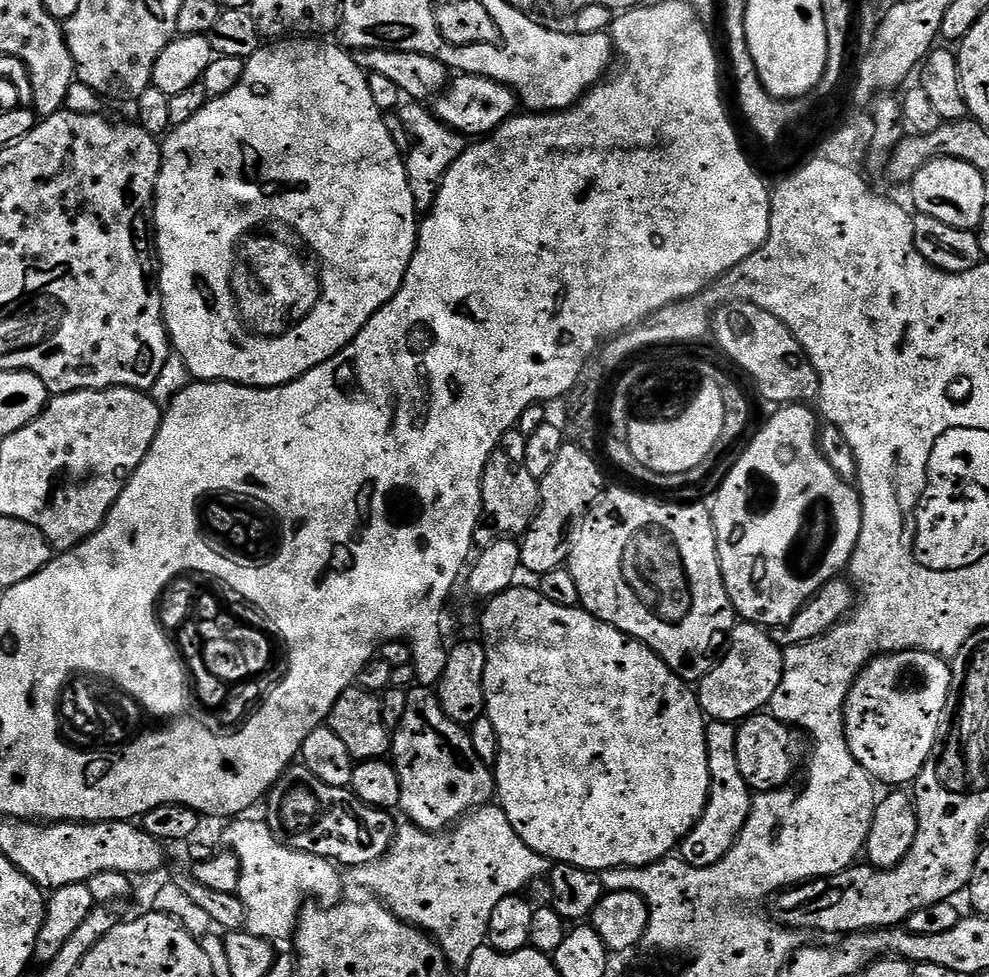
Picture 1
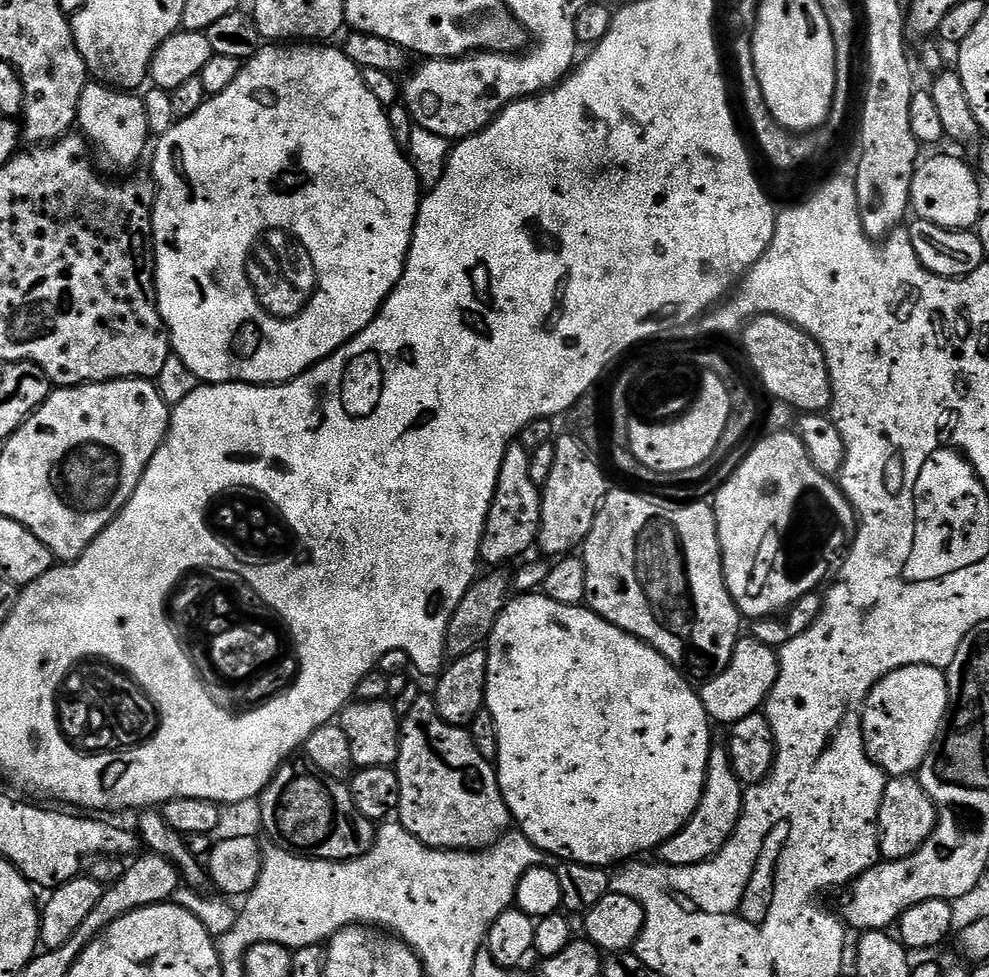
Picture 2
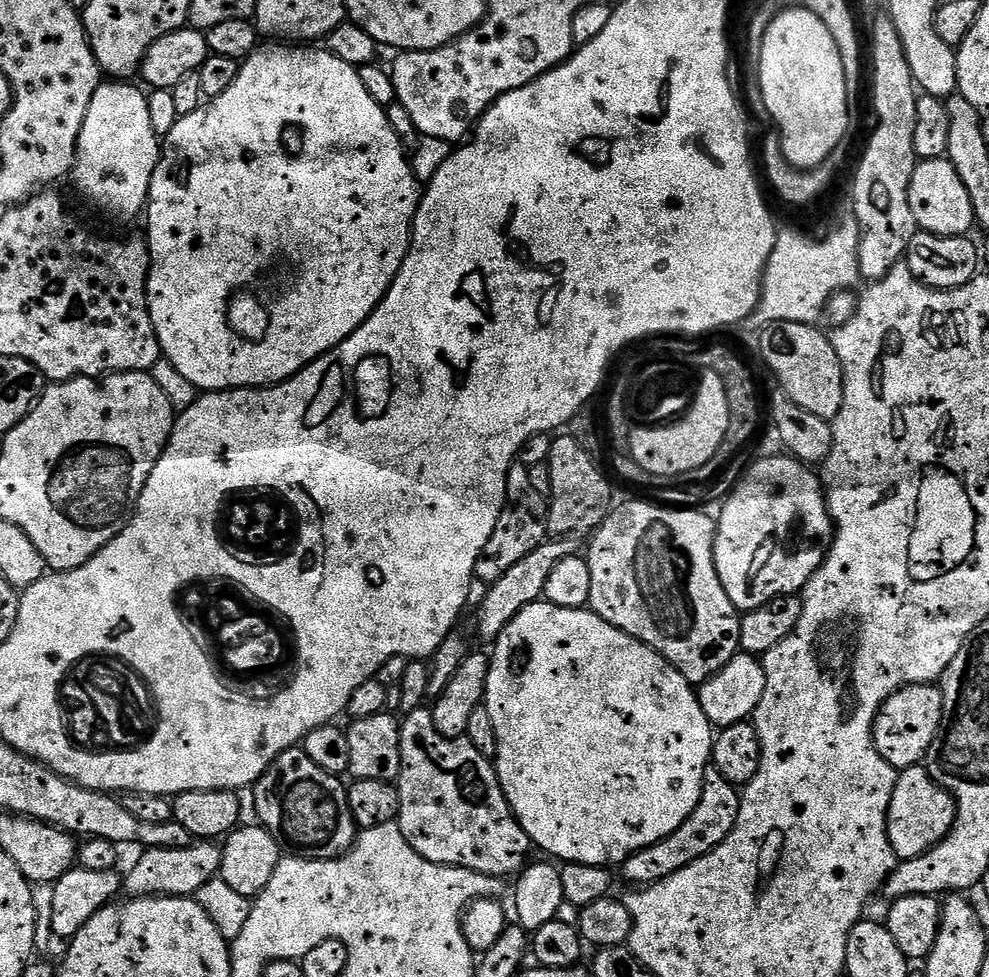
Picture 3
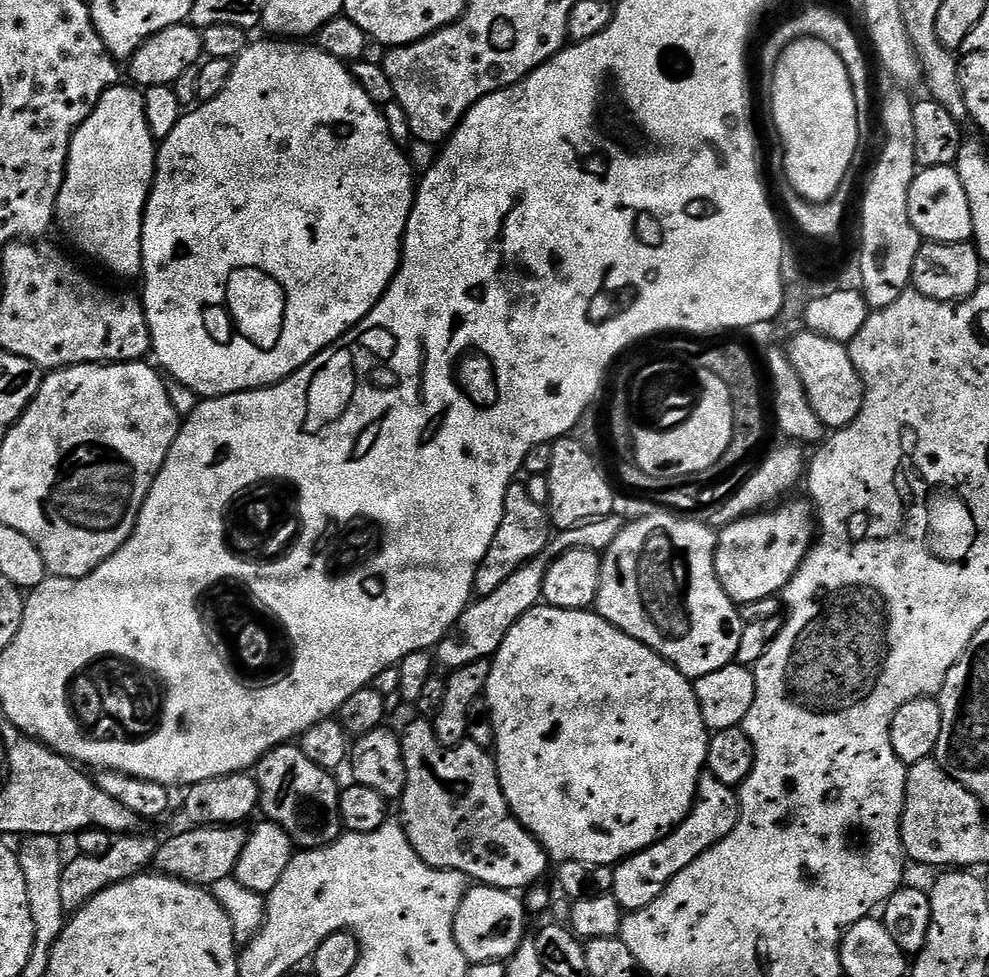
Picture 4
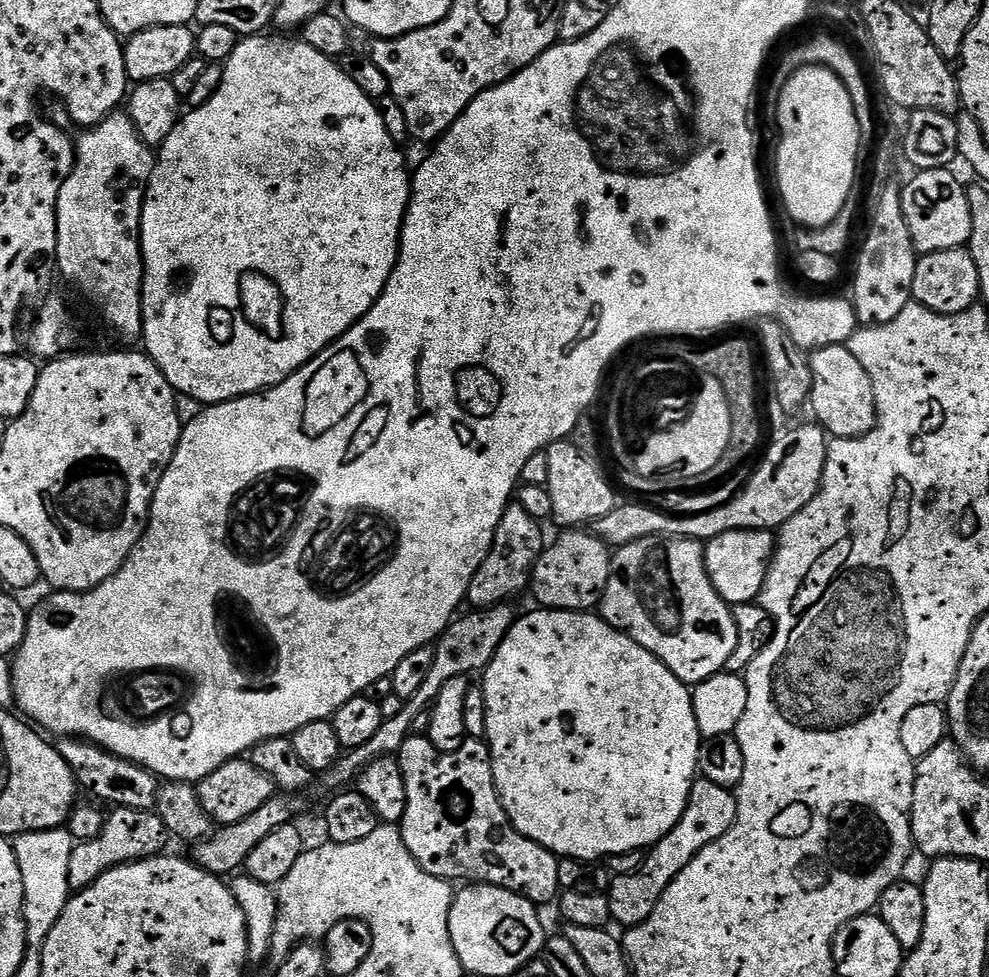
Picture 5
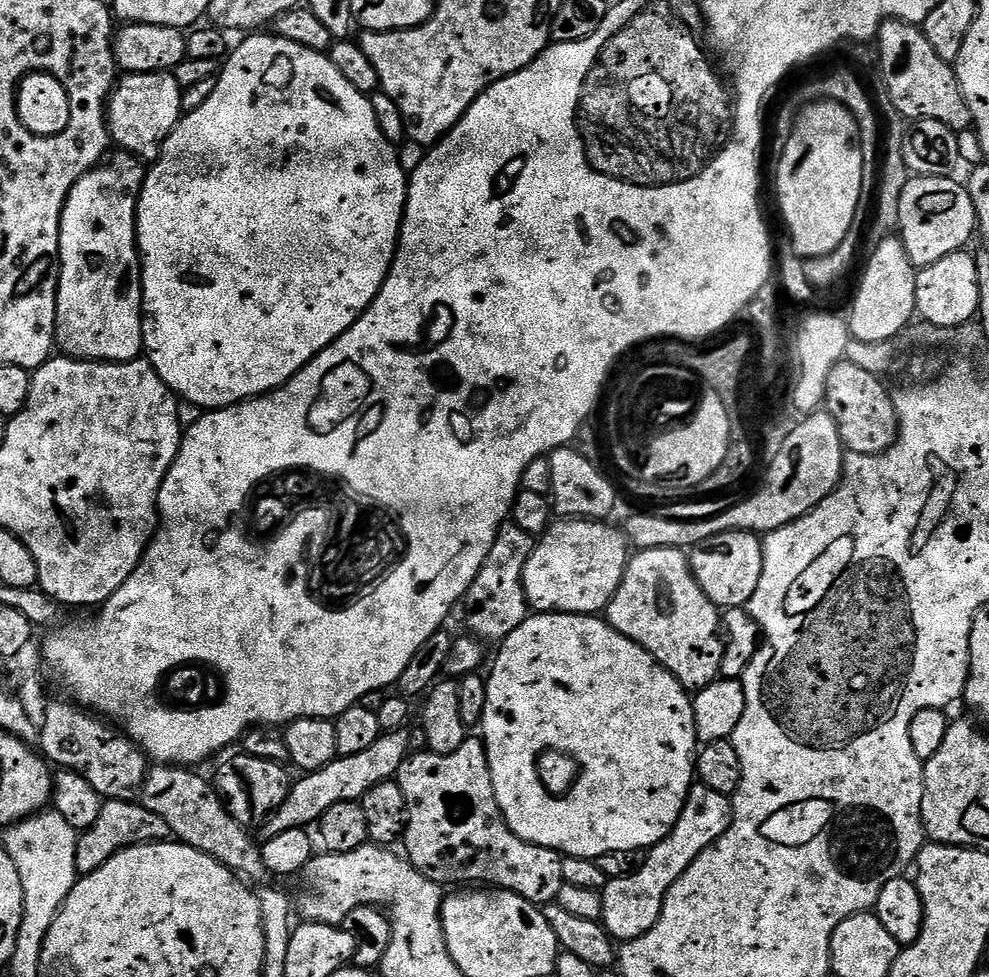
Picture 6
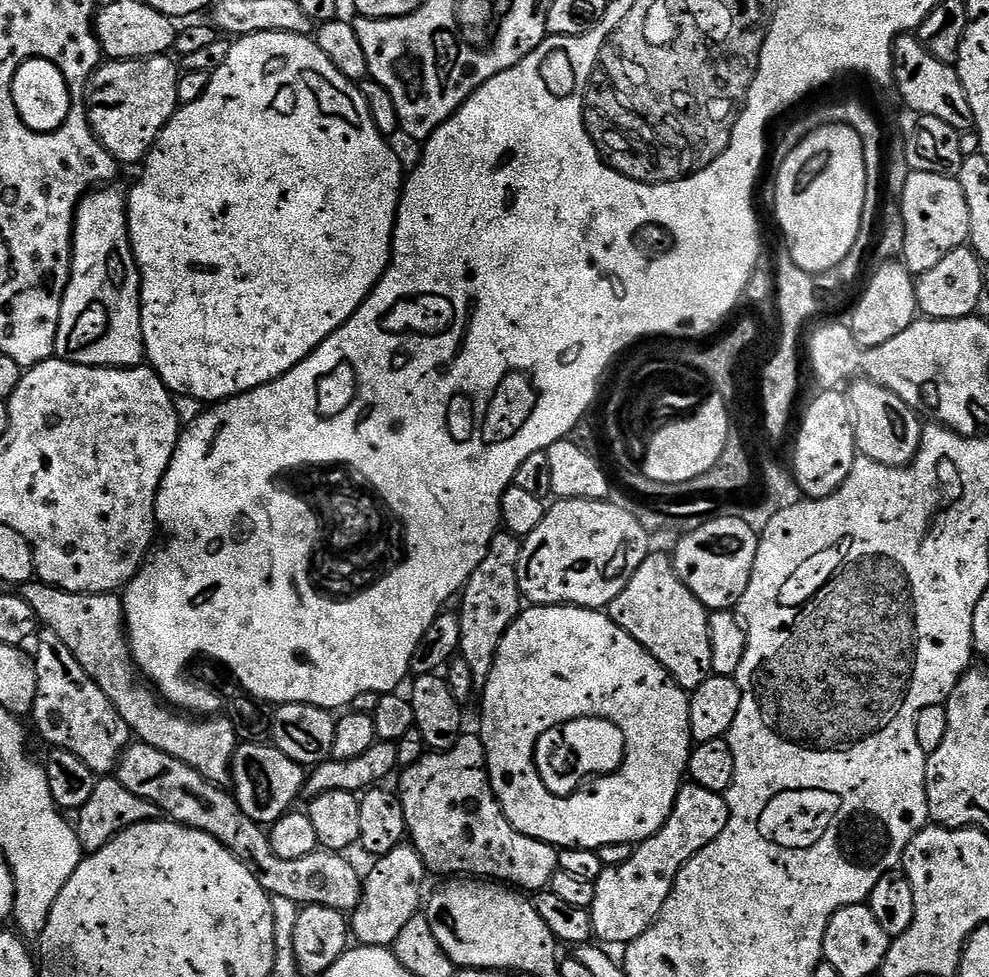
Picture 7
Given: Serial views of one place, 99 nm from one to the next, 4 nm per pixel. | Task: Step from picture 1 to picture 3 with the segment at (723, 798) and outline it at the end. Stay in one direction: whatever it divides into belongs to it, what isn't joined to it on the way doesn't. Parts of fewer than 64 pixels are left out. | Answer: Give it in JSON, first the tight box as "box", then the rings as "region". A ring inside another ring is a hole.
{"box":[622,767,741,886],"region":[[[709,767],[704,775],[704,789],[702,798],[698,798],[698,806],[694,806],[694,814],[682,822],[674,834],[670,834],[662,842],[636,852],[629,860],[624,861],[622,871],[632,886],[647,886],[657,884],[667,876],[673,876],[678,870],[690,866],[698,858],[710,854],[734,830],[734,822],[738,822],[741,789],[735,784],[726,782],[722,774],[713,767]]]}

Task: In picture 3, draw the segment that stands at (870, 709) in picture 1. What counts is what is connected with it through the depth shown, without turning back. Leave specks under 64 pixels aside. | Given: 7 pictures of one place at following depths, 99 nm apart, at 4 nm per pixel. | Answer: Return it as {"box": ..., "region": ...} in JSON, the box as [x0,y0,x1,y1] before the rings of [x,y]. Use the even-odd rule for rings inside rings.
{"box":[872,683,944,770],"region":[[[935,683],[909,684],[907,688],[898,689],[876,715],[872,733],[878,754],[898,770],[917,767],[932,749],[943,713],[944,693]]]}

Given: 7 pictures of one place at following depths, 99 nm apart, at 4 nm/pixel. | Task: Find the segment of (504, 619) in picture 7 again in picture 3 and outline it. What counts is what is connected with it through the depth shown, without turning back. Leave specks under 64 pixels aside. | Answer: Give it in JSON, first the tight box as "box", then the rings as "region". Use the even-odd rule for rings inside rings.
{"box":[476,462,548,586],"region":[[[519,462],[513,464],[506,478],[506,502],[502,514],[498,518],[498,526],[494,526],[494,534],[490,534],[490,542],[486,542],[486,550],[476,563],[476,580],[490,586],[506,574],[516,563],[522,562],[526,554],[538,550],[548,534],[548,497],[538,494],[538,489],[530,483],[529,468]]]}

